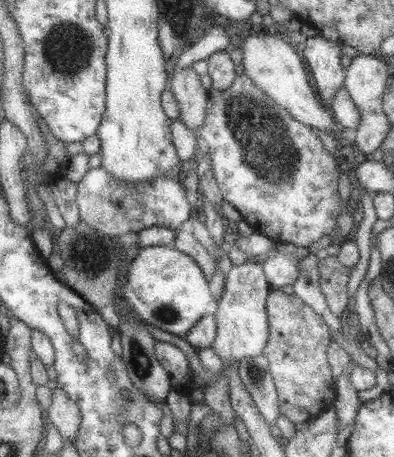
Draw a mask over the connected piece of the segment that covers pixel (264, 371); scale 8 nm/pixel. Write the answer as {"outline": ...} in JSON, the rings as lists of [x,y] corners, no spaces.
{"outline":[[[260,354],[257,357],[245,357],[238,362],[237,374],[243,387],[249,392],[258,413],[270,427],[275,427],[280,412],[277,403],[277,391],[269,373],[268,362]]]}

